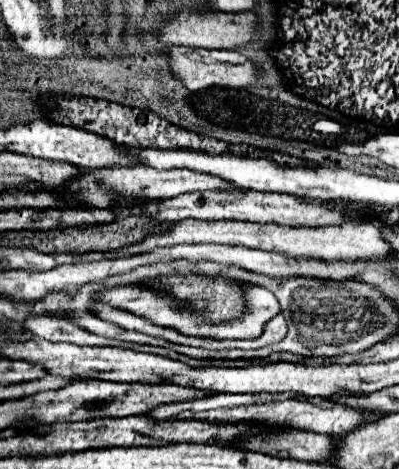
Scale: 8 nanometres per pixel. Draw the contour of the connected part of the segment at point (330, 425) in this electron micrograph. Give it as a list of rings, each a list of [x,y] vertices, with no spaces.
[[[218,393],[194,401],[184,401],[184,403],[168,403],[160,405],[154,411],[150,411],[150,417],[156,421],[166,421],[166,419],[204,419],[210,423],[246,423],[246,421],[258,421],[258,423],[268,423],[270,427],[276,425],[288,425],[294,429],[304,429],[304,431],[314,431],[314,433],[326,433],[332,437],[346,435],[354,431],[354,427],[360,427],[364,423],[374,423],[376,419],[382,419],[382,413],[374,411],[364,411],[364,409],[354,409],[342,403],[336,403],[332,399],[324,397],[306,397],[298,393],[258,393],[258,395],[230,395],[230,393]]]

